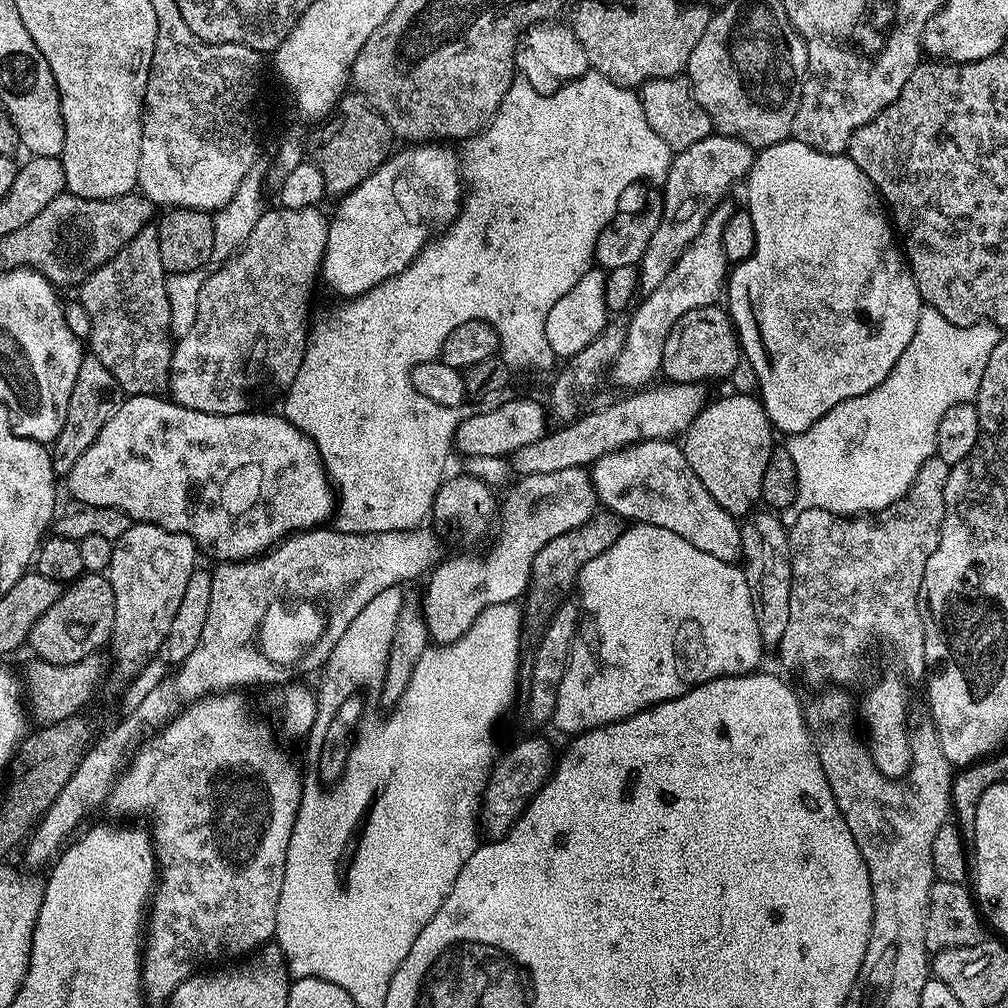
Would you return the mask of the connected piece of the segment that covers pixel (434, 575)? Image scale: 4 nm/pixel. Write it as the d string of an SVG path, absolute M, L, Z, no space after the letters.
M584 466L517 479L508 493L508 501L505 504L503 501L499 517L500 537L493 542L492 549L485 556L447 557L429 575L430 582L420 609L428 635L437 645L456 641L476 621L478 614L490 606L519 601L532 582L532 567L538 550L558 538L558 534L582 526L598 511L592 474Z

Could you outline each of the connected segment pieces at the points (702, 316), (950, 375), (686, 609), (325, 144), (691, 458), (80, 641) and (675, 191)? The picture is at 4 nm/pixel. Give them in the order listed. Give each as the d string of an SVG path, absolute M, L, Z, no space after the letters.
M711 304L698 310L690 310L670 330L660 363L663 375L673 384L704 384L708 380L731 377L742 364L740 339L723 307Z
M921 307L918 330L914 330L910 346L906 346L892 373L877 388L834 406L834 410L805 432L793 432L787 437L786 447L796 467L795 511L817 508L854 517L879 514L891 504L897 504L910 490L914 478L918 478L918 470L936 455L938 422L942 422L942 414L955 404L975 401L982 386L982 374L986 374L986 362L990 362L990 354L994 354L994 346L998 346L1001 338L1001 329L991 322L963 328L946 322L938 310Z
M633 523L625 527L624 532L610 546L610 550L602 550L598 558L586 562L578 577L580 588L579 603L583 611L592 617L583 621L582 627L574 641L572 659L566 665L564 682L562 685L562 710L557 711L554 724L564 732L579 734L588 732L591 728L601 728L619 720L630 718L642 710L652 708L667 700L677 700L682 694L689 692L697 684L704 684L707 680L716 680L719 676L744 676L747 672L757 671L761 667L760 659L766 655L766 649L758 632L758 618L754 618L754 602L750 598L750 586L744 576L743 567L735 563L714 558L714 554L706 554L706 550L698 550L698 546L690 546L686 538L674 534L674 530L666 530L662 526Z
M359 94L341 96L340 103L321 124L324 125L312 136L312 144L310 140L310 159L318 166L318 170L322 170L322 178L326 182L326 193L329 197L339 198L354 190L363 180L370 178L370 174L374 174L374 170L378 170L378 166L382 166L382 162L387 160L394 151L394 145L392 145L394 137L390 126Z
M730 392L718 402L711 401L705 405L685 433L682 447L690 468L698 475L706 490L710 491L710 496L730 515L742 518L749 515L761 501L764 472L776 447L774 438L776 431L759 397L751 393Z
M89 572L73 580L61 591L58 602L34 622L28 635L27 647L33 648L35 655L51 664L78 662L87 656L97 655L100 647L112 638L114 626L114 590L107 575Z
M713 134L702 138L702 142L694 142L694 146L679 149L673 155L672 165L668 168L668 176L662 181L664 209L658 222L658 230L650 238L646 246L646 254L642 254L638 271L641 293L647 294L666 282L666 274L674 270L678 258L698 238L702 226L706 226L706 218L729 199L728 191L736 183L743 181L752 169L754 149L733 136Z

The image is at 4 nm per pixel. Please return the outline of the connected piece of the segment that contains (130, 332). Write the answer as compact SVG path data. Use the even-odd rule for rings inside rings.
M146 226L142 231L132 239L132 241L122 250L118 250L118 254L113 260L107 260L100 268L95 268L90 275L86 277L83 284L79 285L78 298L82 302L82 306L86 306L86 311L90 314L90 338L87 343L90 345L91 355L98 358L98 362L102 362L102 366L106 366L106 370L110 370L110 374L114 374L114 378L118 382L118 386L128 396L159 396L168 392L168 375L170 374L170 366L172 365L172 349L174 347L174 337L172 335L172 327L170 326L170 298L168 297L168 280L162 266L162 250L158 247L158 234L156 228Z

